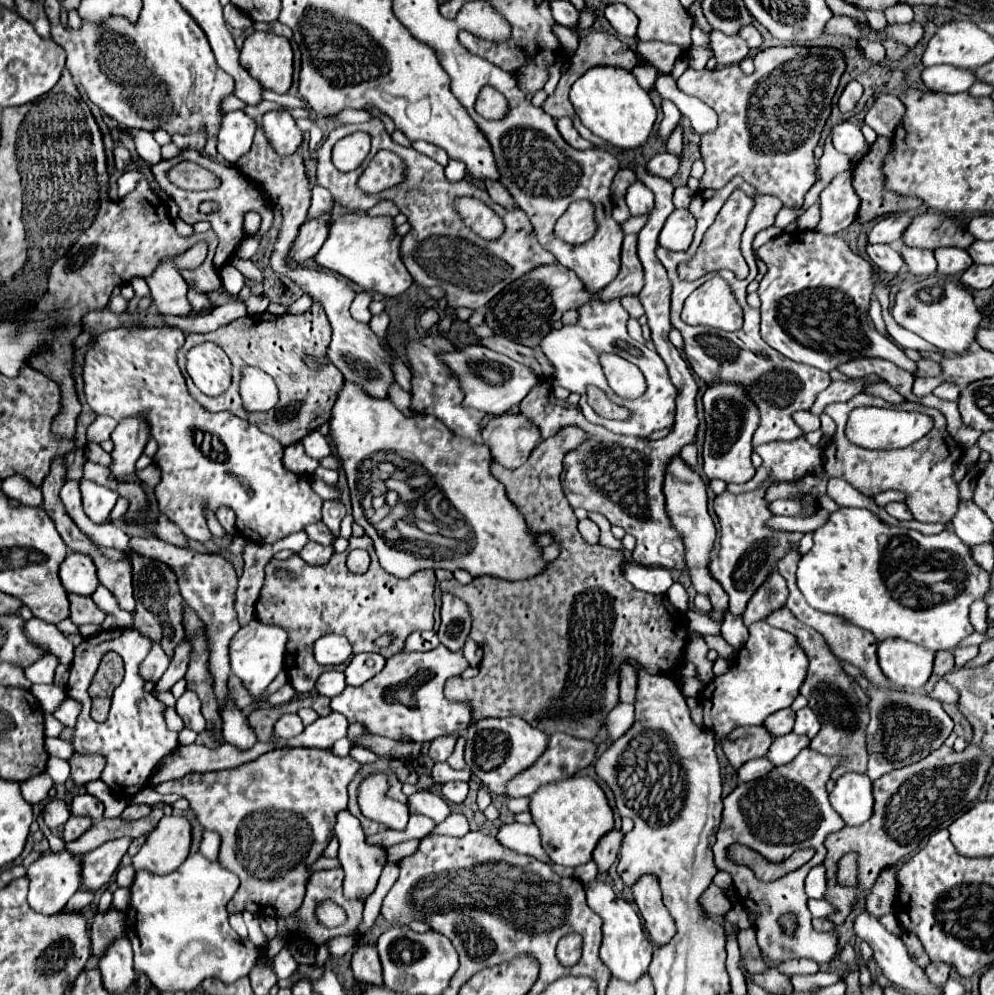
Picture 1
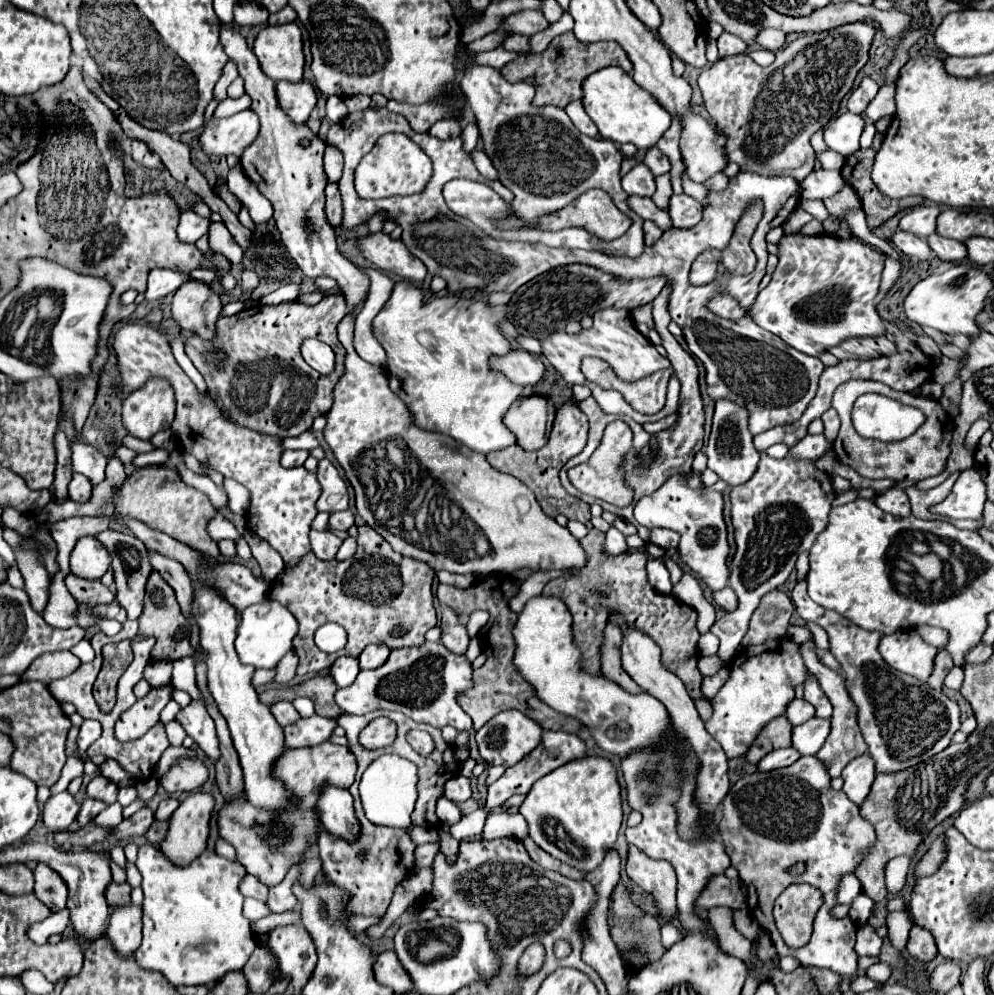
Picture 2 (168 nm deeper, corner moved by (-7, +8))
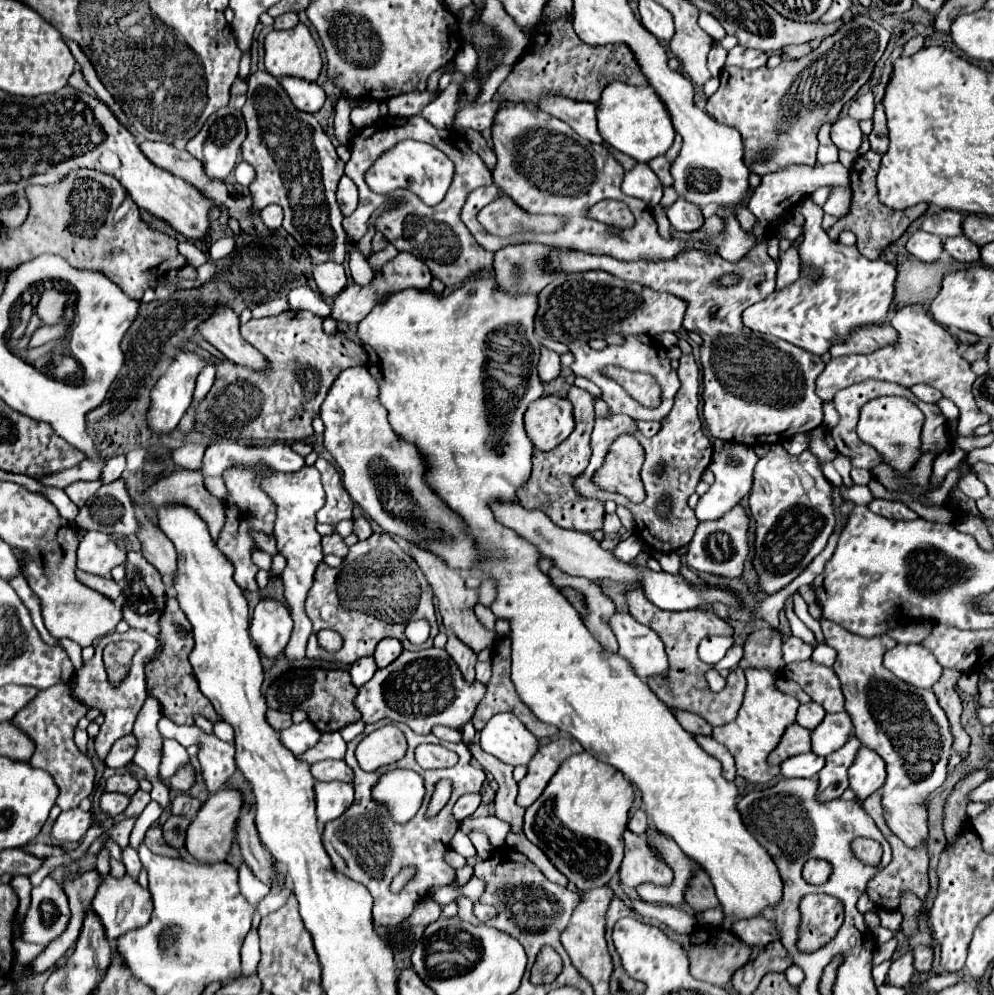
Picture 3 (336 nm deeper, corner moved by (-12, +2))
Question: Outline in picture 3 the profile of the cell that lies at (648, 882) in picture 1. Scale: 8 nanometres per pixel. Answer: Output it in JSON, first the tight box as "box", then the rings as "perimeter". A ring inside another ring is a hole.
{"box":[620,830,674,888],"perimeter":[[[626,830],[624,842],[626,842],[626,856],[620,866],[622,884],[632,888],[638,888],[644,882],[668,886],[674,880],[672,870],[664,862],[654,858],[644,836],[636,836],[630,830]]]}

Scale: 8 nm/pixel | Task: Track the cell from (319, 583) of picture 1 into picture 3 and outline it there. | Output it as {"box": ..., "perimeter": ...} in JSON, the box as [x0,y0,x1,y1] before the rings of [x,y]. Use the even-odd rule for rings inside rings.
{"box":[306,532,438,664],"perimeter":[[[384,532],[372,534],[370,538],[350,546],[350,552],[340,568],[330,568],[326,562],[320,562],[306,598],[306,614],[310,614],[314,624],[306,650],[310,660],[352,664],[358,658],[372,656],[376,644],[388,636],[398,638],[406,650],[416,650],[418,646],[410,644],[404,636],[404,626],[412,618],[426,618],[432,626],[430,638],[422,644],[422,648],[430,648],[434,636],[438,634],[432,586],[414,558],[406,554],[390,534]],[[320,628],[332,628],[342,634],[344,646],[340,652],[330,654],[318,646],[316,632]]]}

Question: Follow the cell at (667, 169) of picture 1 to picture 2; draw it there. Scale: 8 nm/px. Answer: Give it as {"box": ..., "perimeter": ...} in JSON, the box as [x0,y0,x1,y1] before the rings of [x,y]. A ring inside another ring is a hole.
{"box":[643,146,671,176],"perimeter":[[[655,146],[651,150],[647,150],[643,162],[649,166],[649,170],[655,174],[655,176],[661,176],[661,174],[667,174],[671,170],[671,164],[669,164],[669,158]]]}

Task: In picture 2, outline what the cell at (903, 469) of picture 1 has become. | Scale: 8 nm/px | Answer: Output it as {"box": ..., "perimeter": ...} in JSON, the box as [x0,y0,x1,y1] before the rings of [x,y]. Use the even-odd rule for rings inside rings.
{"box":[833,380,951,480],"perimeter":[[[849,380],[847,384],[841,384],[835,394],[833,394],[833,408],[837,410],[839,418],[841,418],[841,428],[837,438],[833,440],[833,450],[837,454],[837,460],[841,464],[851,466],[855,472],[859,472],[863,478],[869,480],[879,480],[879,478],[895,478],[895,480],[923,480],[929,476],[937,476],[939,472],[943,472],[945,464],[947,464],[947,456],[951,452],[949,448],[949,440],[951,440],[951,418],[947,412],[943,412],[941,404],[937,400],[931,398],[919,398],[917,408],[923,410],[925,414],[925,422],[921,424],[921,428],[917,428],[917,432],[913,432],[909,438],[901,440],[901,442],[879,442],[879,440],[869,440],[863,438],[855,432],[853,424],[851,424],[851,408],[853,402],[867,392],[877,392],[877,394],[905,394],[905,392],[895,392],[891,388],[887,388],[881,382],[867,382],[867,380]]]}

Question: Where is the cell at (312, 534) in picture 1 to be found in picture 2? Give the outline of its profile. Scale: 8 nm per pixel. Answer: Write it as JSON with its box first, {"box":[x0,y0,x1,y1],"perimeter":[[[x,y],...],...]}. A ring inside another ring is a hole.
{"box":[329,510,355,532],"perimeter":[[[351,510],[333,512],[333,514],[331,514],[331,520],[329,520],[329,526],[331,526],[333,530],[343,530],[343,532],[347,532],[353,524],[355,524],[355,516],[353,516]]]}

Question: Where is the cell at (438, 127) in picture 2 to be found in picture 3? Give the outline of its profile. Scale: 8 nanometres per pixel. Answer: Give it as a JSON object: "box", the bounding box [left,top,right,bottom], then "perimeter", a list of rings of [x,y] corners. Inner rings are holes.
{"box":[422,82,458,130],"perimeter":[[[452,82],[434,102],[430,102],[422,110],[422,116],[432,126],[436,126],[440,130],[450,130],[452,122],[454,122],[454,114],[456,114],[456,92],[458,92],[458,84]]]}

